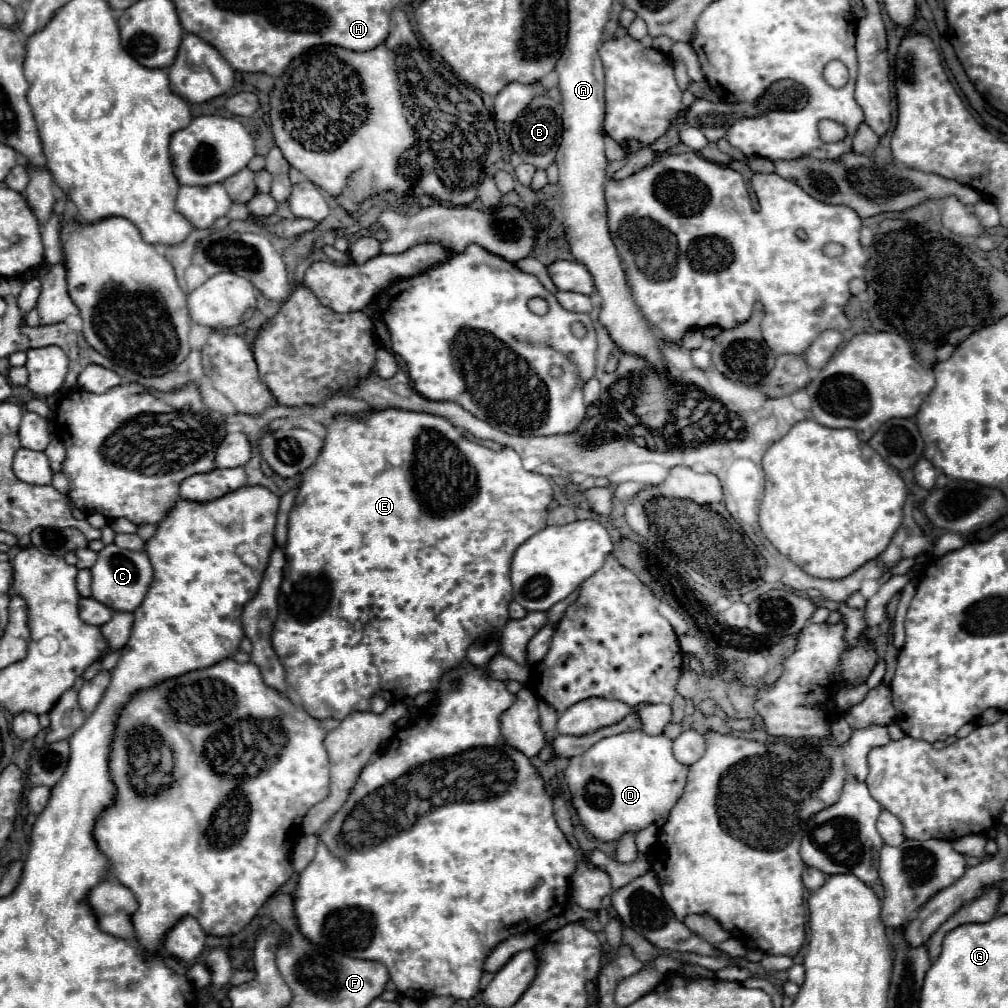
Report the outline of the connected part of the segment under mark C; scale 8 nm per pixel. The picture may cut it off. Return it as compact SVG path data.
M108 544L102 552L98 552L98 560L90 572L92 572L92 598L106 604L114 612L134 612L142 604L154 578L152 564L144 552L122 550L116 544Z

